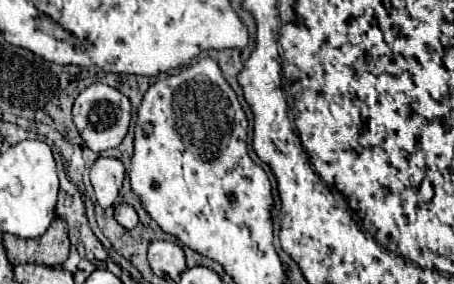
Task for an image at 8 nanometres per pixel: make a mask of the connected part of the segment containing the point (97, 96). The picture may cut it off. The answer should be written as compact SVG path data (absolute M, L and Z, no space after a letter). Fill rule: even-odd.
M96 82L78 94L78 98L74 100L72 116L84 144L94 152L104 152L108 148L116 148L126 136L130 124L130 100L116 88Z

